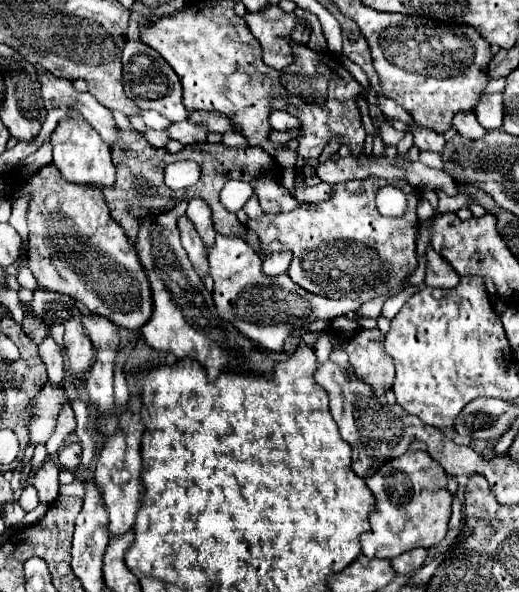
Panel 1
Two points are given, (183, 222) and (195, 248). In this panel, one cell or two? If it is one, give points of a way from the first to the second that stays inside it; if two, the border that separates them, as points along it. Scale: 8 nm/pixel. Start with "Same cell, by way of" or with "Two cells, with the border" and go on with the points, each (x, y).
Same cell, by way of (191, 249)

